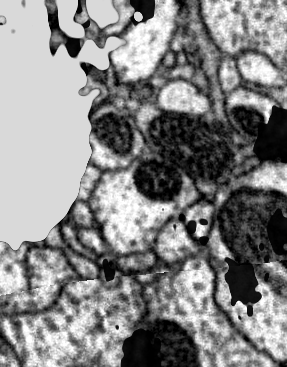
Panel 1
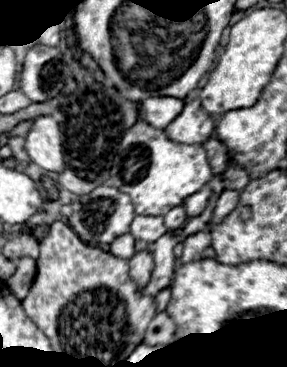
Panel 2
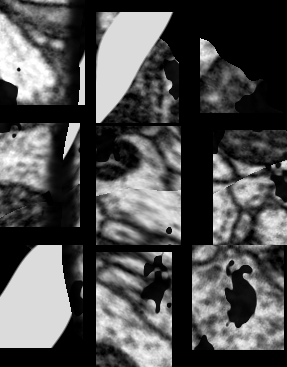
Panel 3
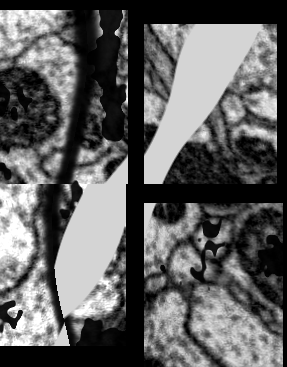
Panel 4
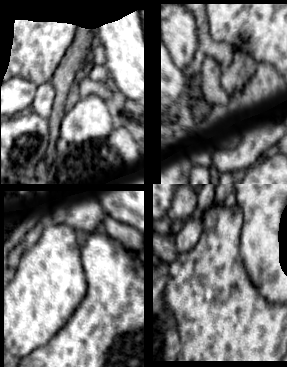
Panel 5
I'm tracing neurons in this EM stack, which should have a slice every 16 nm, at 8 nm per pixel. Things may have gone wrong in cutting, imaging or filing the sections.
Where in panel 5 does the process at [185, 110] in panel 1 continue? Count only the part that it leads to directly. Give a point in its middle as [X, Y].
[86, 119]

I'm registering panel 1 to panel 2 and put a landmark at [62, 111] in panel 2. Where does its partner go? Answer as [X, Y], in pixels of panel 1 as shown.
[215, 124]

